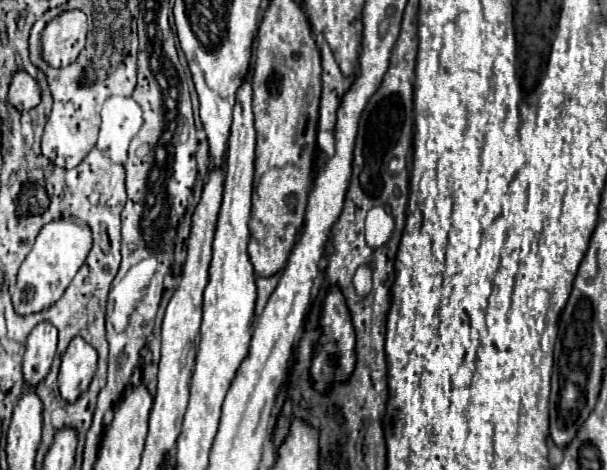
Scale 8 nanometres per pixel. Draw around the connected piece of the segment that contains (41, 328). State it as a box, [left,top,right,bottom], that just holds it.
[23,321,57,385]

